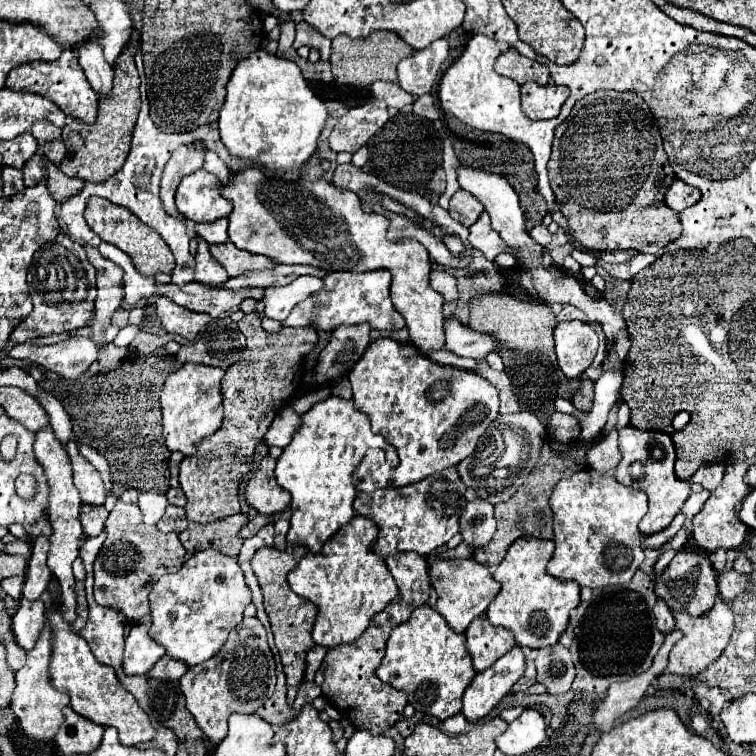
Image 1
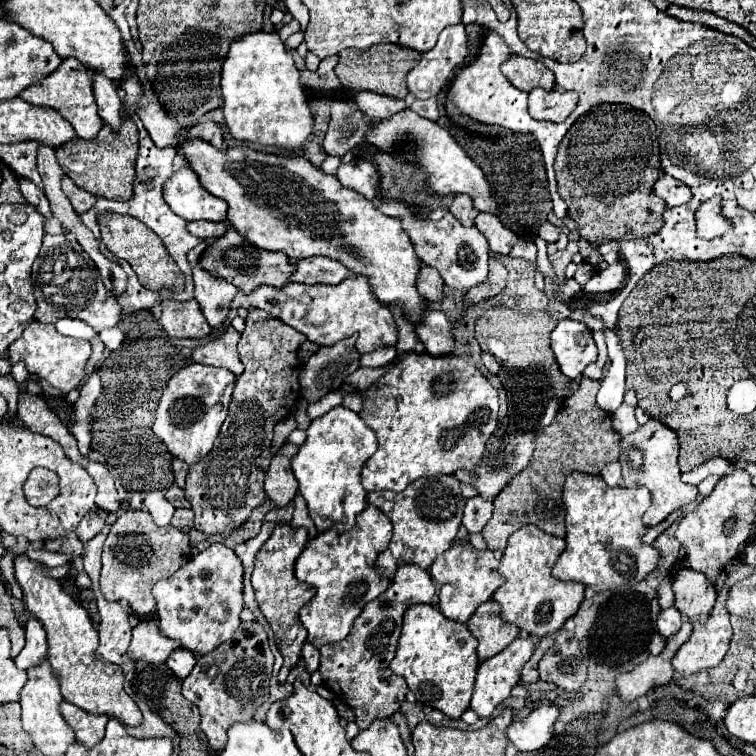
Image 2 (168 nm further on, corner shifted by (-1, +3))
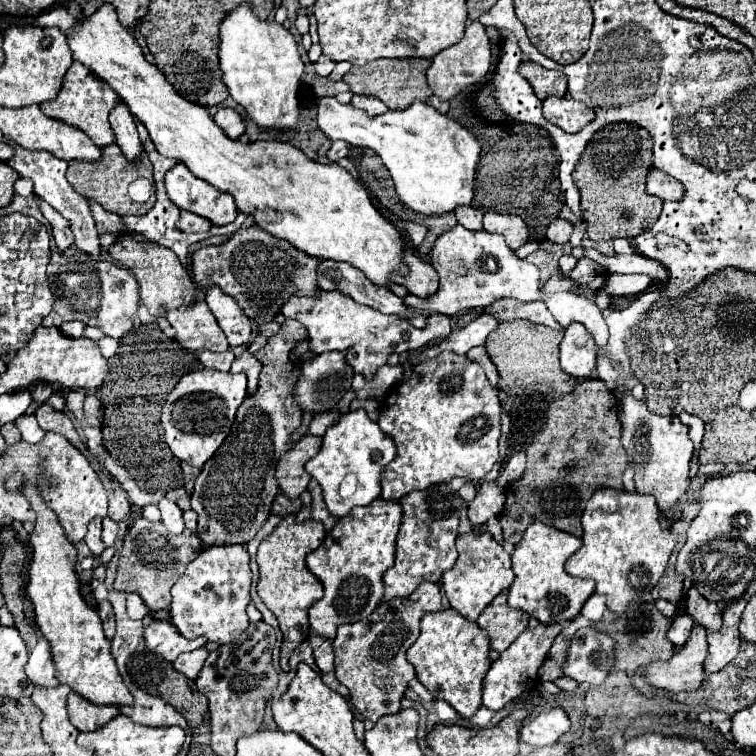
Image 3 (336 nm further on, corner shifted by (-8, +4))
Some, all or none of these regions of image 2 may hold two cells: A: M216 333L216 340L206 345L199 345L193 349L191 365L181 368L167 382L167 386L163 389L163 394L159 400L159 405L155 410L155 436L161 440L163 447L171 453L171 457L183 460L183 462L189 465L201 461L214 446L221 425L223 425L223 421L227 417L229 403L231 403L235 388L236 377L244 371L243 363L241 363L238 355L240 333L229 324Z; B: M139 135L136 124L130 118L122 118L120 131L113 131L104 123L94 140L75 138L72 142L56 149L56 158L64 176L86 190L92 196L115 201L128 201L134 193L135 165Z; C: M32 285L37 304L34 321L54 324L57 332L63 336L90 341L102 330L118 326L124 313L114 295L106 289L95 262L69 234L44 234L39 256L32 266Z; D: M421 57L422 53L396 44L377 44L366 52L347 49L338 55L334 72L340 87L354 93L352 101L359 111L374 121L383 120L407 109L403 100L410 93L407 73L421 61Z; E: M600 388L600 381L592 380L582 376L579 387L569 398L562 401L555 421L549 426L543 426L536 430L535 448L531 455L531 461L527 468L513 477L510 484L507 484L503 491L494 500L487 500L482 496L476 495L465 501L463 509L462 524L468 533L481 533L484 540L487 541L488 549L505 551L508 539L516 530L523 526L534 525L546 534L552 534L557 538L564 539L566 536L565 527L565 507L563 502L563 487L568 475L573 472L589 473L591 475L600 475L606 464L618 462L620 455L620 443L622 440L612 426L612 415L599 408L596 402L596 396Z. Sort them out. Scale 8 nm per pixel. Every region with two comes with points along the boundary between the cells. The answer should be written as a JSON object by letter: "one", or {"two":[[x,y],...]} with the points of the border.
{"A":{"two":[[192,363],[198,362],[225,367],[236,376]]},"B":"one","C":{"two":[[54,324],[61,317],[72,317],[84,321],[97,333]]},"D":{"two":[[354,93],[360,90],[369,90],[402,99]]},"E":{"two":[[492,501],[492,513],[480,532]]}}

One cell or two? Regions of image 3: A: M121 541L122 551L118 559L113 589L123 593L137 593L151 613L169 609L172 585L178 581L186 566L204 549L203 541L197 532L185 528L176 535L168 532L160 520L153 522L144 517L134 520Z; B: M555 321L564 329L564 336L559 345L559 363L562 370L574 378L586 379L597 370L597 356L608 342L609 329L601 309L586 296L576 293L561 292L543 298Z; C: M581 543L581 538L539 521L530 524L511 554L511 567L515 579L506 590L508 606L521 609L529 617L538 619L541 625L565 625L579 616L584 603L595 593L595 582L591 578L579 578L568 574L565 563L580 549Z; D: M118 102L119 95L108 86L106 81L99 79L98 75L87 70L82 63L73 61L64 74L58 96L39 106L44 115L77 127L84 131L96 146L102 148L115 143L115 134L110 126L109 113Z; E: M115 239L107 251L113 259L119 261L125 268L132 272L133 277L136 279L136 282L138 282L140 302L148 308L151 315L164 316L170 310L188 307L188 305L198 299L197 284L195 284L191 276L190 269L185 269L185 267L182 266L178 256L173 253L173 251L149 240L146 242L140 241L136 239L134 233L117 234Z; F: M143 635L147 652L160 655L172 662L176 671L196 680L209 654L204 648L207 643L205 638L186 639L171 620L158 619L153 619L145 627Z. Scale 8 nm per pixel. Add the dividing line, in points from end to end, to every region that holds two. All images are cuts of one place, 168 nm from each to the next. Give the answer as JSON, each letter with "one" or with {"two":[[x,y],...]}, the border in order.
{"A":"one","B":{"two":[[563,328],[572,321],[580,322],[591,334],[599,351]]},"C":"one","D":"one","E":"one","F":{"two":[[203,647],[182,652],[172,662]]}}

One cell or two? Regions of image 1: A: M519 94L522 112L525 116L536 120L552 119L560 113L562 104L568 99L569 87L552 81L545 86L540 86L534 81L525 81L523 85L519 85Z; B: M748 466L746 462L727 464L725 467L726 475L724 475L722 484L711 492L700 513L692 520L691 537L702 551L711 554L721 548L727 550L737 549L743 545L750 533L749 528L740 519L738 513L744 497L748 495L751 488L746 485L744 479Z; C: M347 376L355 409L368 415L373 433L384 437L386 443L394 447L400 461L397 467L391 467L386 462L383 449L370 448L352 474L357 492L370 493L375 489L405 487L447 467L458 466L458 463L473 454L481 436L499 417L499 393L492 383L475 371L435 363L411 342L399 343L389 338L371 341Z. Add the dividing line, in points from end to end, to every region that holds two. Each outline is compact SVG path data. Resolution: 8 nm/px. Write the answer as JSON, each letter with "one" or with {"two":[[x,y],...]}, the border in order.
{"A":"one","B":"one","C":"one"}

